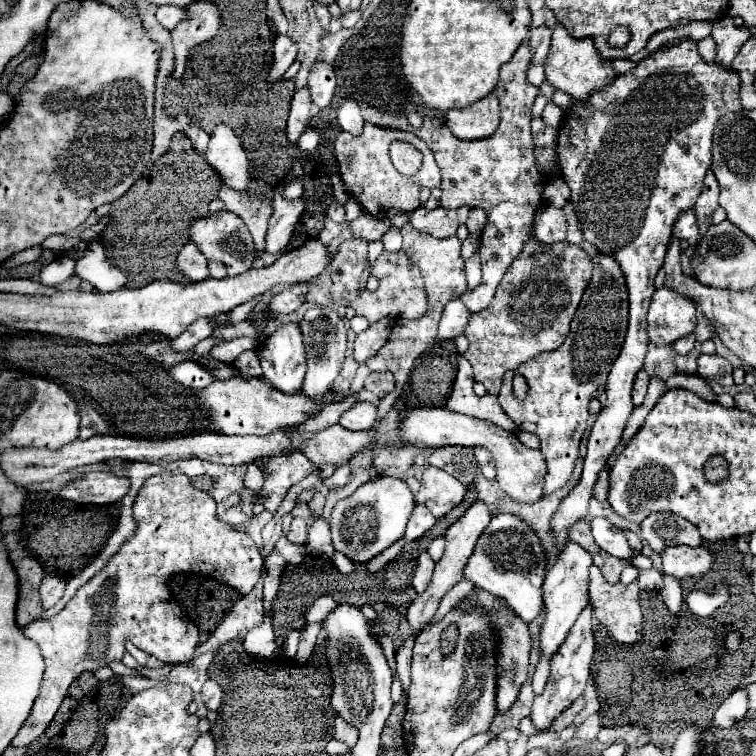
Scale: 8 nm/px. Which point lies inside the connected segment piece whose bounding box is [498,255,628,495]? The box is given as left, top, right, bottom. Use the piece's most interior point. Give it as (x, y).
(562, 382)

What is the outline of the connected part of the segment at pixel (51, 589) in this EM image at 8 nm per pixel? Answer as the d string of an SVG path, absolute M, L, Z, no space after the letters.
M46 575L42 579L42 585L40 585L42 607L48 609L48 607L56 605L58 599L62 597L62 591L64 591L64 579L62 577L56 577L56 575Z

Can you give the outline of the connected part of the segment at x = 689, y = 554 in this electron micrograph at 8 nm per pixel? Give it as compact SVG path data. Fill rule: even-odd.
M668 547L662 553L662 565L666 575L674 575L678 579L694 577L700 579L712 569L714 555L706 547Z

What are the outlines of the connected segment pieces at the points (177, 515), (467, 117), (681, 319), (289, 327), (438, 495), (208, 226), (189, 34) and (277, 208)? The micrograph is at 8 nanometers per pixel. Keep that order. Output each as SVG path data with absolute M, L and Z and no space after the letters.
M178 469L164 471L154 477L148 477L136 495L132 511L136 521L134 537L130 537L130 541L126 541L120 547L120 551L108 559L102 571L98 571L90 581L86 581L76 591L76 595L68 601L68 605L58 615L50 619L36 619L24 627L24 635L38 643L46 663L46 671L42 677L40 695L32 705L32 713L22 725L22 729L18 731L18 735L12 739L14 747L26 747L46 731L62 699L66 697L70 683L82 671L96 671L100 667L106 667L112 661L122 661L124 645L128 639L144 653L154 655L156 659L170 665L186 663L194 657L194 649L198 645L198 629L190 619L184 619L184 611L178 607L178 603L174 601L168 589L172 575L198 573L204 577L214 577L214 579L220 579L224 585L230 585L242 595L250 593L258 583L258 579L262 577L266 559L262 557L260 549L254 545L252 537L248 533L236 531L230 523L220 521L216 517L214 497L210 493L202 493L194 489L182 471Z
M494 93L486 95L486 99L480 99L464 109L450 109L446 113L446 125L458 139L464 141L490 137L492 131L498 127L498 121L500 111Z
M662 287L654 293L648 311L648 337L654 345L672 345L694 333L696 305L690 299Z
M284 323L264 343L260 351L264 377L284 395L296 395L306 375L306 355L298 325Z
M428 467L422 473L422 487L416 495L416 503L426 505L434 517L442 517L464 499L464 493L466 487L456 477L438 467Z
M218 211L206 217L196 217L186 227L188 241L192 241L202 253L208 255L208 261L222 261L226 265L228 275L238 275L242 271L248 271L254 261L254 243L250 237L250 231L246 229L244 221L232 213L232 211Z
M194 1L186 5L186 19L172 31L174 45L174 75L180 79L186 67L186 55L192 47L210 41L220 27L220 13L210 1Z
M276 189L274 195L274 211L270 217L270 225L268 225L268 235L266 235L266 253L280 253L288 241L290 235L294 231L294 225L300 217L300 213L304 211L302 201L286 201L280 195L280 189Z

